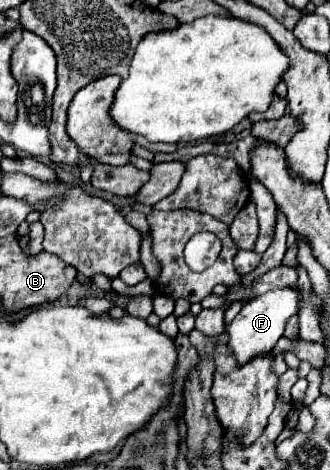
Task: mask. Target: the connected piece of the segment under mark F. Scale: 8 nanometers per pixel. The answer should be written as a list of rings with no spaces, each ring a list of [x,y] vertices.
[[[295,287],[271,289],[261,297],[249,299],[243,305],[241,313],[229,325],[229,347],[233,349],[237,361],[247,363],[249,357],[271,351],[275,347],[275,343],[279,341],[279,337],[283,335],[287,321],[293,315],[297,315],[297,305],[299,305],[299,291]]]

